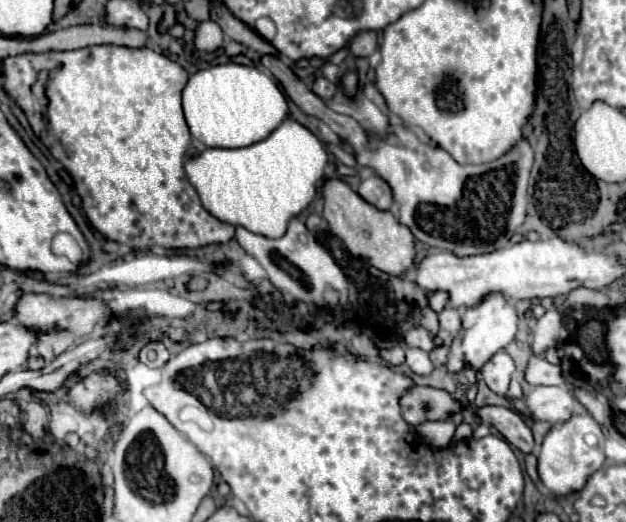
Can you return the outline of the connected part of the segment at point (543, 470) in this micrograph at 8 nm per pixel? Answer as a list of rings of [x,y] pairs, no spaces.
[[[576,413],[570,421],[562,423],[560,427],[552,427],[550,433],[546,435],[546,439],[544,439],[544,443],[542,443],[542,451],[540,451],[540,455],[538,455],[538,475],[540,475],[540,481],[546,485],[546,489],[548,489],[550,493],[554,493],[556,497],[568,497],[568,495],[580,491],[580,489],[584,487],[586,479],[588,479],[596,469],[602,467],[602,463],[604,463],[604,459],[606,459],[604,453],[602,453],[602,445],[600,445],[600,447],[590,447],[590,445],[586,443],[586,439],[584,439],[588,433],[600,433],[600,437],[602,437],[600,425],[598,425],[588,413]]]

